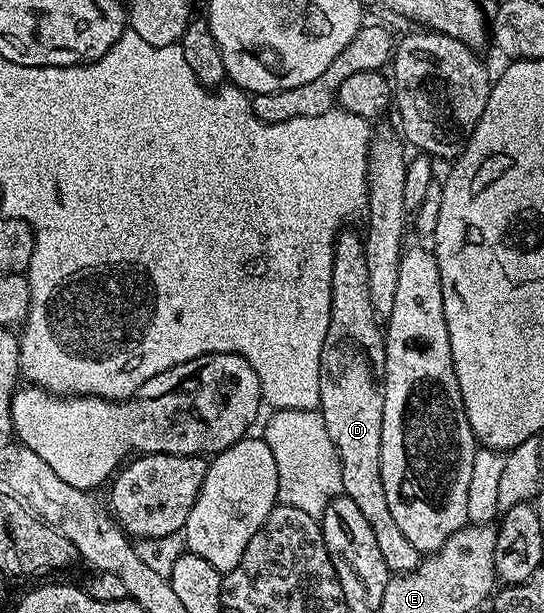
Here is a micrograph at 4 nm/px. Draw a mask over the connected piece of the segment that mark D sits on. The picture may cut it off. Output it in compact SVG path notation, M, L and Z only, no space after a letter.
M352 227L341 228L336 235L334 243L334 251L332 252L332 278L330 279L330 327L326 327L326 343L322 343L322 355L320 356L320 404L318 412L320 418L326 423L326 431L330 435L330 439L334 443L334 447L338 451L338 459L340 460L340 470L342 471L342 493L343 496L354 499L354 503L358 503L358 508L362 511L362 515L366 515L366 523L370 523L370 531L374 531L374 539L378 539L378 548L382 551L382 560L386 562L389 574L395 575L398 573L409 573L415 569L422 560L422 554L414 547L414 543L410 543L410 539L406 539L406 535L402 535L402 531L398 528L398 523L394 520L394 514L390 512L390 507L386 503L386 491L382 487L382 407L384 406L384 372L386 371L386 355L384 354L384 335L381 326L378 324L372 304L370 303L370 275L366 267L366 255L364 254L364 239L363 236L354 230L348 229Z

